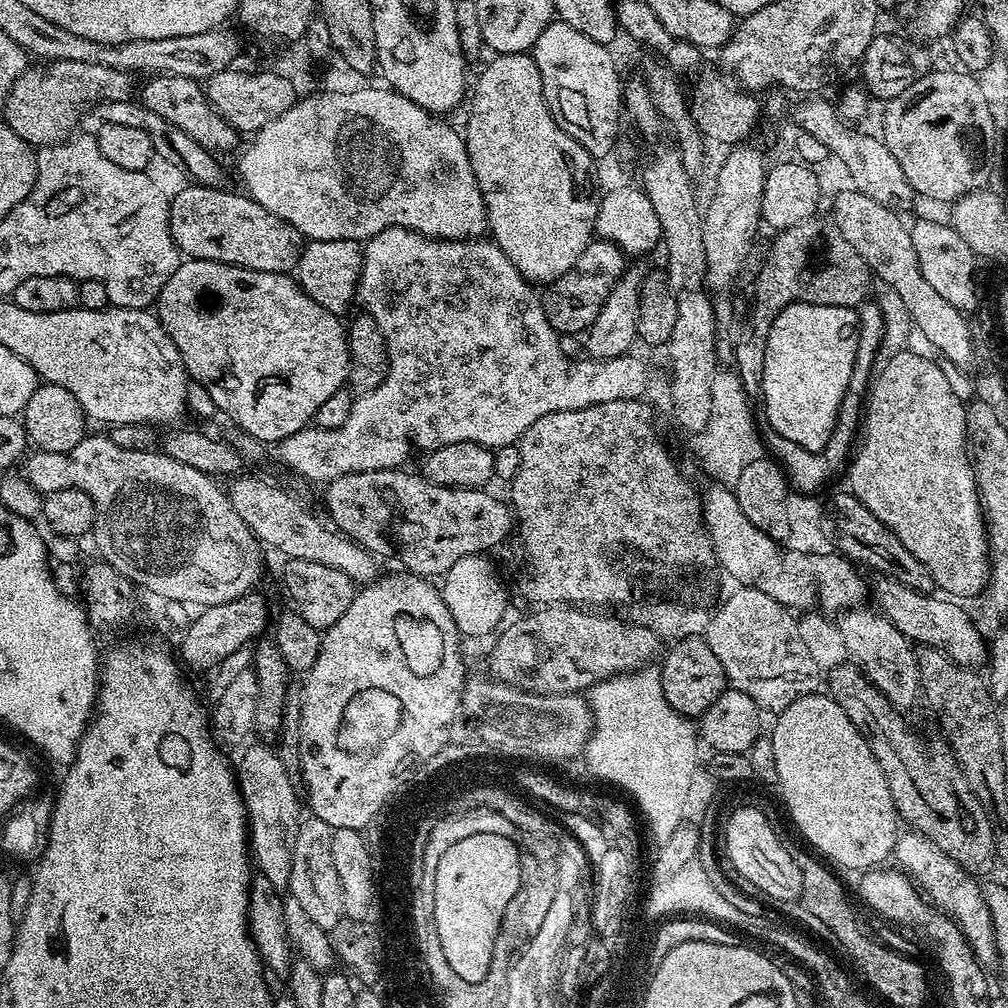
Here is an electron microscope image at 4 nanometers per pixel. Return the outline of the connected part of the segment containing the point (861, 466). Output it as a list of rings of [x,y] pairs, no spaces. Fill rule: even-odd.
[[[909,350],[891,358],[884,368],[875,373],[868,389],[866,407],[862,412],[862,435],[859,437],[858,447],[855,449],[848,466],[849,485],[847,484],[847,487],[852,495],[857,496],[862,502],[862,506],[866,506],[866,510],[870,510],[870,514],[874,514],[874,518],[878,518],[878,522],[882,522],[896,535],[898,542],[902,542],[902,546],[906,546],[906,550],[910,550],[910,554],[914,554],[914,558],[918,558],[918,562],[922,562],[922,566],[926,566],[926,570],[930,570],[933,585],[937,589],[941,588],[941,593],[952,598],[962,598],[960,596],[976,596],[983,588],[985,591],[989,587],[992,574],[990,541],[988,539],[988,525],[984,518],[984,505],[976,485],[976,469],[970,455],[968,411],[965,401],[960,401],[959,394],[952,389],[947,374],[934,361],[919,356],[915,350]]]

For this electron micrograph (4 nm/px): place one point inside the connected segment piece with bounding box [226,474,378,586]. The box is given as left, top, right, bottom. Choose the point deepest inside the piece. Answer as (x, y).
(274, 516)

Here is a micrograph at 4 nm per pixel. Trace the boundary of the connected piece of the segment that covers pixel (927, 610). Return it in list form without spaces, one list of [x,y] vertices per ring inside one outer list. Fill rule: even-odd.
[[[887,576],[875,577],[870,584],[872,594],[878,605],[877,609],[905,637],[925,647],[935,647],[946,653],[953,661],[964,667],[981,667],[988,658],[988,644],[969,614],[950,598],[943,598],[929,593],[910,590],[896,579]]]

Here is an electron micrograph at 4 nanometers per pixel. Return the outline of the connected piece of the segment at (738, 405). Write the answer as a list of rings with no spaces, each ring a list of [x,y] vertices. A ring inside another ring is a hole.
[[[716,371],[714,378],[710,382],[708,421],[703,430],[695,437],[696,456],[700,459],[701,466],[712,475],[711,479],[715,483],[725,486],[734,486],[738,482],[742,470],[746,470],[746,466],[750,466],[750,462],[758,462],[765,459],[766,456],[765,441],[762,439],[762,436],[760,440],[760,432],[756,429],[756,420],[752,417],[752,408],[748,405],[748,400],[744,396],[747,396],[745,389],[742,386],[739,375],[735,371]]]

